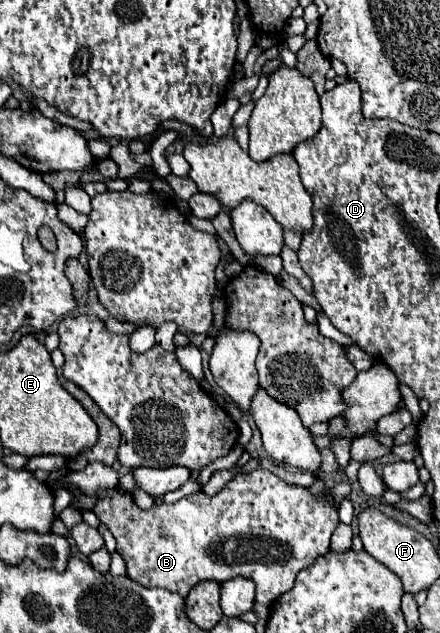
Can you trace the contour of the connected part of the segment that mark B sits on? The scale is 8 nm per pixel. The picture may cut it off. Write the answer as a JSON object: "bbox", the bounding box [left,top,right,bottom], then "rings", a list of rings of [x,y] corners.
{"bbox":[93,468,339,606],"rings":[[[257,468],[253,472],[249,472],[247,476],[235,476],[219,494],[215,496],[207,496],[203,492],[195,492],[191,496],[185,496],[181,498],[177,504],[159,504],[159,506],[153,506],[149,512],[143,512],[139,510],[139,506],[133,502],[131,494],[119,490],[119,488],[113,488],[113,490],[107,490],[103,494],[97,496],[97,506],[93,508],[93,512],[97,514],[97,518],[111,530],[111,534],[115,536],[117,540],[117,550],[121,552],[121,556],[125,558],[127,562],[127,576],[145,586],[145,588],[167,588],[171,592],[177,592],[181,594],[183,598],[189,594],[189,590],[197,584],[197,582],[203,582],[203,580],[215,580],[215,582],[225,582],[225,580],[231,580],[235,576],[245,576],[245,578],[251,578],[255,584],[257,584],[257,594],[255,594],[255,602],[257,604],[263,604],[263,606],[271,606],[271,602],[275,602],[281,594],[289,592],[293,588],[293,582],[295,582],[295,576],[307,568],[309,564],[315,562],[315,558],[323,556],[325,552],[329,552],[329,538],[331,534],[335,532],[337,524],[339,524],[339,506],[327,496],[327,494],[311,494],[309,488],[303,488],[303,486],[295,486],[295,484],[287,484],[283,482],[281,478],[277,478],[273,472],[265,470],[265,468]]]}

